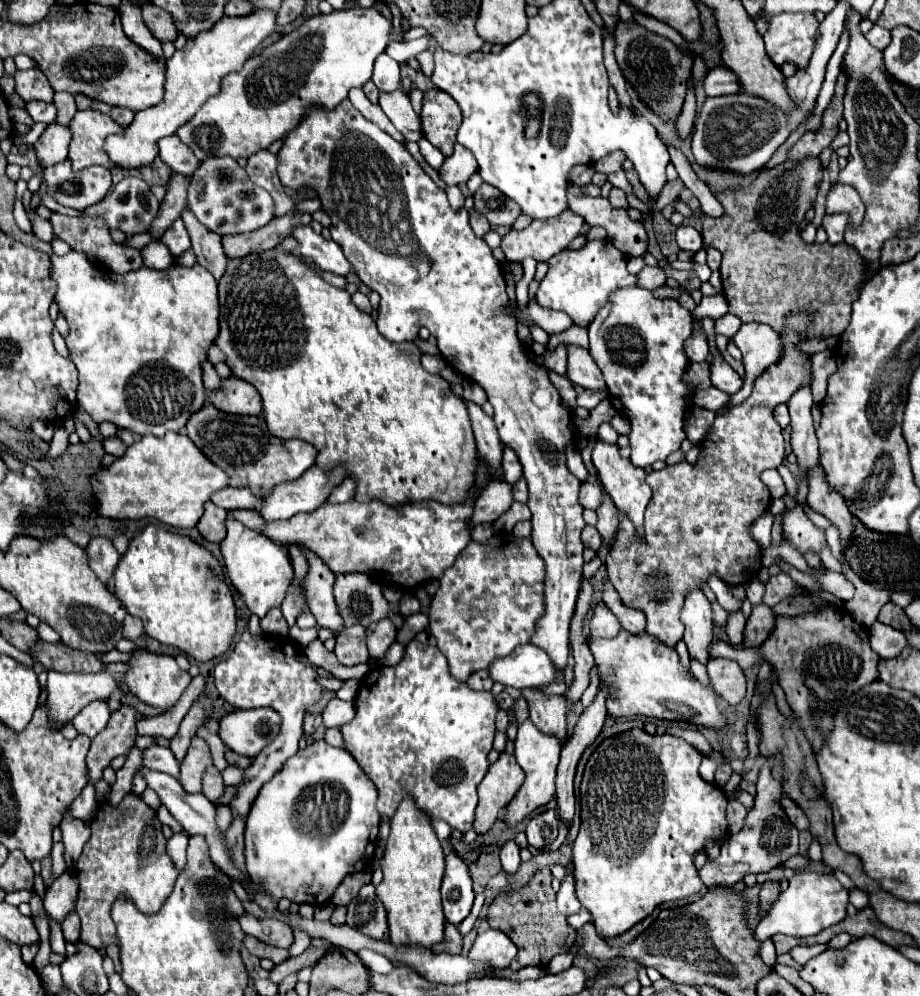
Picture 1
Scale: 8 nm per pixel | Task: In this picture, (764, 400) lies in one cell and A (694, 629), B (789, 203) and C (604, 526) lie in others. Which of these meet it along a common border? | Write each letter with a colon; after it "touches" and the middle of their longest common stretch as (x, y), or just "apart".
A: touches (681, 609)
B: touches (795, 311)
C: touches (616, 530)

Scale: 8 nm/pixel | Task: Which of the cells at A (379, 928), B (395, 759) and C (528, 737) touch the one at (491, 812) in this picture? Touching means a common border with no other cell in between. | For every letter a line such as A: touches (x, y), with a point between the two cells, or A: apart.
A: apart
B: touches (478, 795)
C: touches (519, 787)

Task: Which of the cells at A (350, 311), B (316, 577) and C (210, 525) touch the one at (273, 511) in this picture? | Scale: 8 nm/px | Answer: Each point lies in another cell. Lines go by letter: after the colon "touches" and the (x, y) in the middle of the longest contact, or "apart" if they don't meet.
A: touches (331, 469)
B: apart
C: apart

